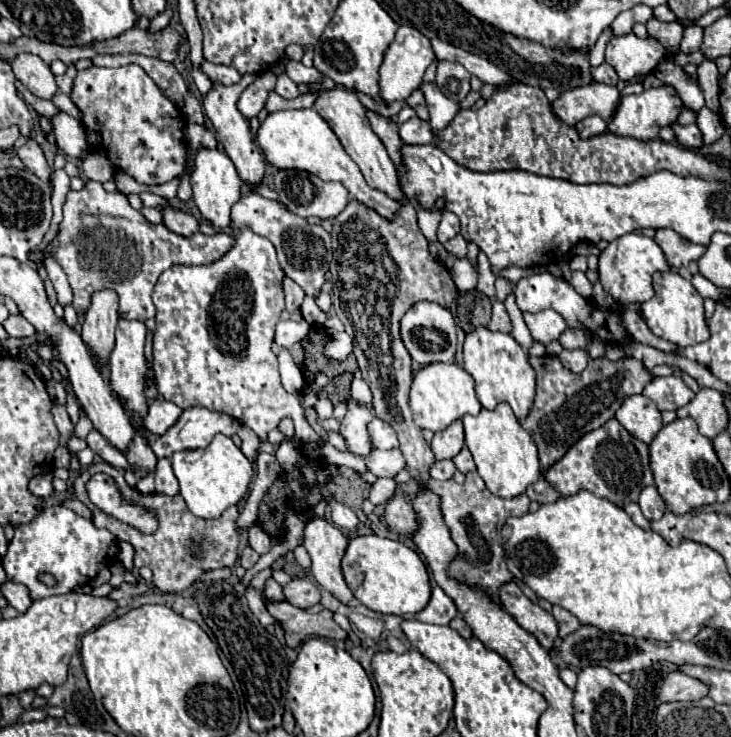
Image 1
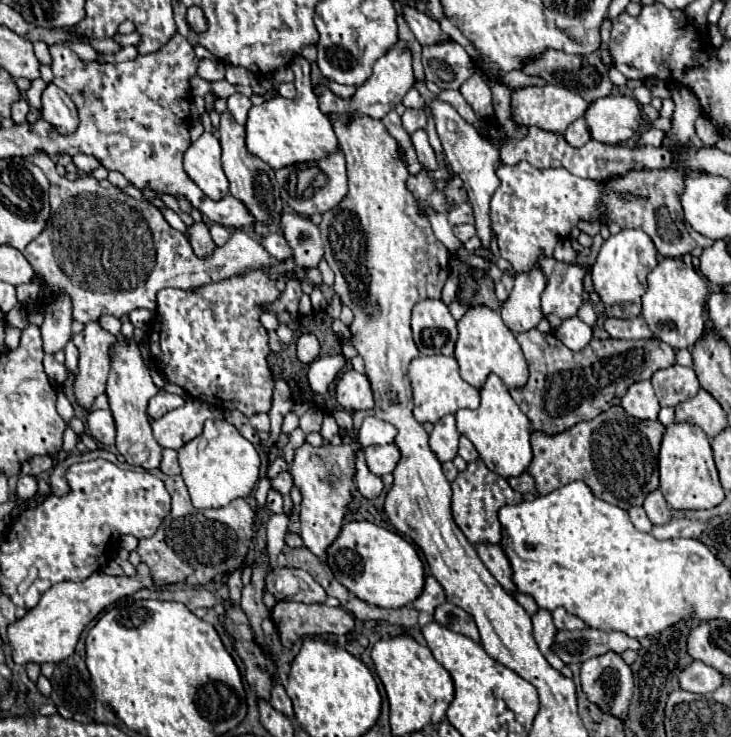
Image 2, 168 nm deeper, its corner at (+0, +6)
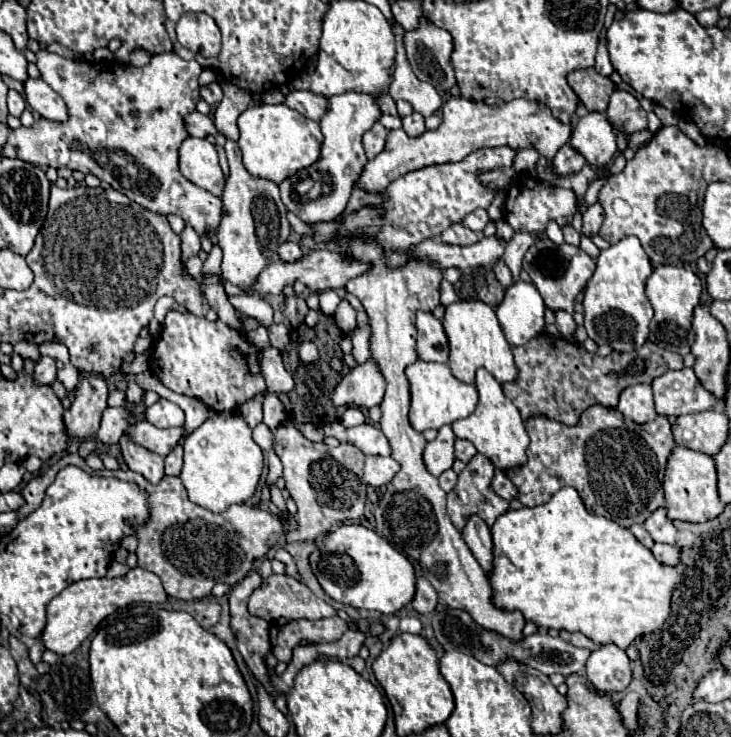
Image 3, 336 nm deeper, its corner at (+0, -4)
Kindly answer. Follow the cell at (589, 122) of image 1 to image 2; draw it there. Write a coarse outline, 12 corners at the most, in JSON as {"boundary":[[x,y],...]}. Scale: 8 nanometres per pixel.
{"boundary":[[585,117],[567,127],[567,143],[585,145],[591,139]]}

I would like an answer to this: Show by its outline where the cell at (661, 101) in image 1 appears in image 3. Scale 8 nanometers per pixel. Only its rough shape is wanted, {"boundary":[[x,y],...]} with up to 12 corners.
{"boundary":[[603,113],[577,119],[569,145],[591,167],[617,155],[617,135]]}

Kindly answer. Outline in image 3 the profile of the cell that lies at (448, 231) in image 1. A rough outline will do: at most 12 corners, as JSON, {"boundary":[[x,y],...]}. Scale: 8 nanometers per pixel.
{"boundary":[[485,209],[471,211],[461,223],[483,231],[489,221]]}

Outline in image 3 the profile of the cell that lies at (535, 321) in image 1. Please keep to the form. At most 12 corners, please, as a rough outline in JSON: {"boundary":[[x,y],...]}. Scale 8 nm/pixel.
{"boundary":[[539,239],[523,257],[545,305],[573,313],[595,261]]}

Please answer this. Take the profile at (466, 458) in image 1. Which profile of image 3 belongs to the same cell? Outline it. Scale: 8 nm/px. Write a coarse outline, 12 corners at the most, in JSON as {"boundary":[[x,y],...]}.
{"boundary":[[467,439],[455,441],[455,457],[469,463],[477,453]]}

